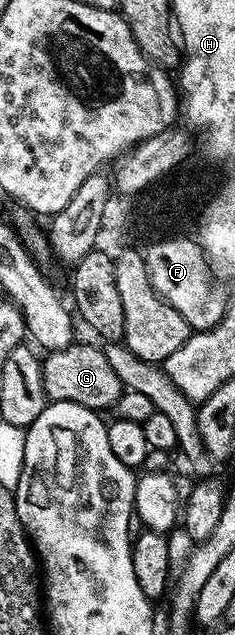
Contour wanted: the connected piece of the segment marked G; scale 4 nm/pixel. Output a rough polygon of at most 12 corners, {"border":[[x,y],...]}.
{"border":[[76,341],[42,360],[50,402],[103,413],[124,393],[102,346]]}

